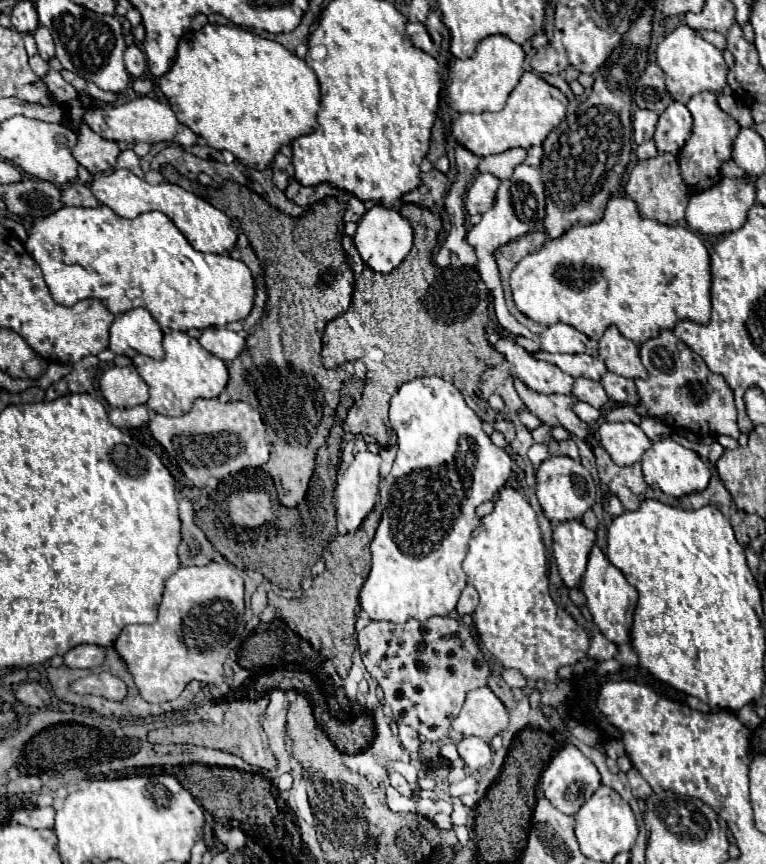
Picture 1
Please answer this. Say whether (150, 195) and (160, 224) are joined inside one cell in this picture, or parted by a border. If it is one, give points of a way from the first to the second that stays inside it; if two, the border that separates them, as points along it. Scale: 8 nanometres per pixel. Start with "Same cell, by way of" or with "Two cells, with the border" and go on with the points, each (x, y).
Two cells, with the border (129, 219), (136, 218), (139, 214), (144, 214), (145, 212), (163, 212), (179, 228), (185, 238)

